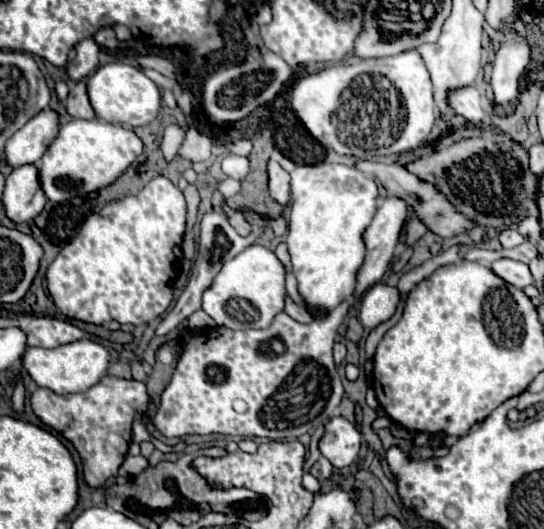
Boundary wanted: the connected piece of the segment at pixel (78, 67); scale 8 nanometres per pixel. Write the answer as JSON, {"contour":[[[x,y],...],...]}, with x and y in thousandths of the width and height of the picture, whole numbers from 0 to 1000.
{"contour":[[[153,74],[149,81],[138,85],[142,93],[142,108],[134,115],[123,119],[123,146],[142,157],[149,149],[156,149],[167,134],[178,130],[182,119],[182,85],[171,74]]]}

